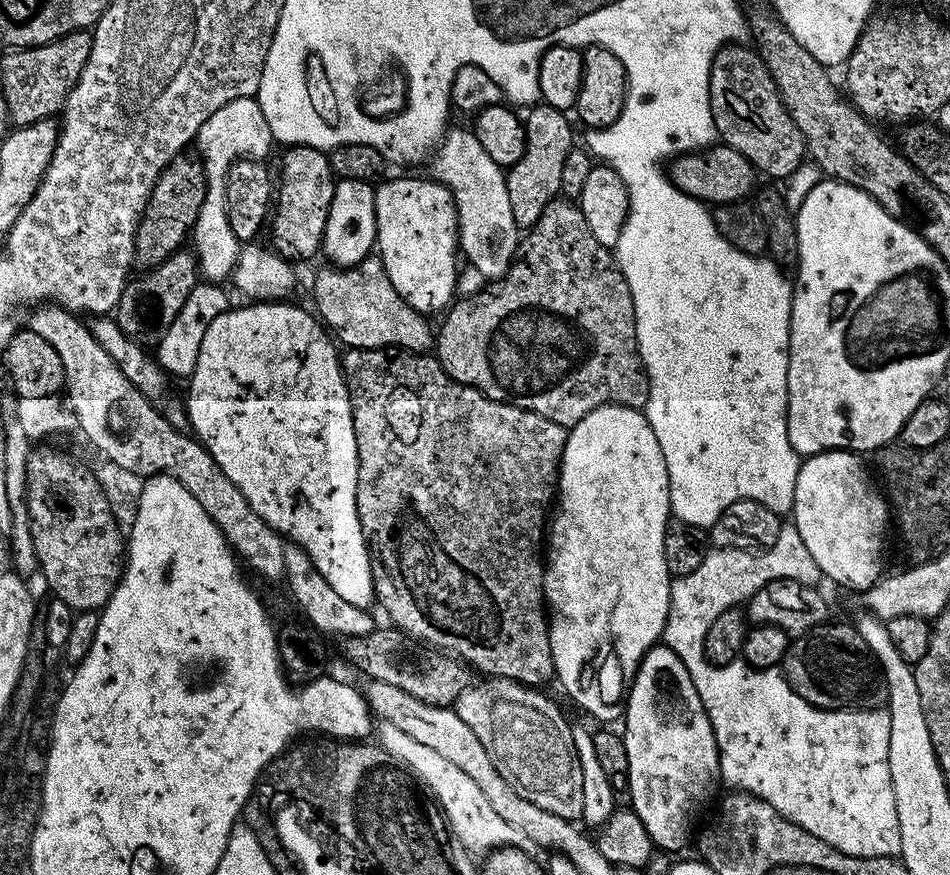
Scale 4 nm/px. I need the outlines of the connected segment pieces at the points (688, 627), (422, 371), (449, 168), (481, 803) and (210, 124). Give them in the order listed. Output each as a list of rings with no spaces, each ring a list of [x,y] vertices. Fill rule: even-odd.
[[[784,522],[780,526],[780,537],[778,542],[774,542],[772,548],[763,550],[749,550],[746,548],[718,548],[713,547],[702,558],[702,566],[698,570],[693,570],[691,574],[677,576],[673,579],[672,589],[670,590],[670,606],[668,607],[668,617],[664,623],[664,634],[662,637],[663,647],[674,650],[678,658],[686,666],[690,678],[694,682],[694,690],[698,690],[698,698],[710,718],[710,726],[714,730],[714,738],[718,742],[720,751],[720,774],[723,783],[729,789],[738,792],[748,792],[752,796],[757,796],[762,802],[774,806],[774,810],[780,816],[785,816],[790,822],[802,826],[814,838],[822,838],[834,850],[842,850],[842,854],[850,854],[860,858],[878,858],[879,856],[899,857],[900,847],[902,846],[902,834],[898,830],[898,806],[894,802],[894,786],[890,782],[890,766],[888,765],[888,751],[890,750],[890,714],[887,710],[825,710],[816,708],[813,704],[807,704],[804,699],[797,694],[788,684],[788,679],[777,669],[762,668],[754,669],[749,664],[743,662],[733,662],[730,664],[714,664],[708,659],[706,645],[708,642],[708,631],[714,626],[714,618],[718,614],[733,611],[737,606],[743,605],[762,586],[766,586],[775,580],[787,580],[789,578],[814,578],[820,576],[820,567],[814,558],[810,558],[810,550],[806,550],[806,542],[802,542],[802,534],[798,534],[795,523]]]
[[[350,348],[343,353],[340,369],[344,371],[344,381],[350,394],[354,438],[358,446],[356,509],[364,540],[368,544],[368,556],[372,560],[372,581],[376,587],[375,599],[378,604],[380,600],[385,614],[392,619],[389,621],[405,636],[463,660],[477,673],[485,672],[485,677],[544,686],[540,684],[553,679],[554,669],[548,637],[549,617],[546,615],[544,599],[546,560],[542,549],[546,544],[546,517],[558,492],[560,462],[564,459],[568,432],[562,425],[542,418],[542,414],[491,400],[478,390],[450,378],[432,354],[405,352],[402,348]]]
[[[449,127],[444,133],[444,139],[440,141],[436,151],[430,157],[430,165],[432,164],[431,179],[437,180],[439,184],[445,184],[450,190],[450,194],[456,203],[456,227],[458,229],[458,248],[469,265],[474,267],[481,273],[485,281],[501,280],[508,273],[508,267],[511,266],[512,260],[516,256],[517,247],[522,239],[521,233],[518,231],[514,222],[514,210],[510,210],[510,190],[506,190],[506,172],[505,169],[498,166],[498,162],[494,162],[494,158],[490,158],[490,154],[486,154],[486,150],[482,146],[482,142],[478,142],[475,131],[464,128]]]
[[[381,723],[378,728],[379,743],[387,750],[395,760],[406,762],[407,767],[414,773],[417,781],[422,782],[423,787],[434,797],[440,805],[447,827],[457,837],[459,843],[467,846],[468,851],[473,854],[487,854],[494,848],[520,848],[523,852],[533,851],[533,842],[522,834],[515,826],[510,826],[490,806],[486,795],[478,788],[474,779],[464,774],[458,766],[454,766],[449,759],[442,758],[435,750],[422,746],[397,726]]]
[[[250,96],[226,102],[222,110],[214,110],[214,114],[210,114],[206,122],[202,122],[196,132],[194,148],[197,148],[195,151],[198,153],[198,159],[204,165],[206,198],[202,202],[202,210],[198,210],[196,225],[192,227],[190,244],[193,244],[191,247],[194,249],[199,275],[208,282],[224,282],[220,280],[227,281],[231,277],[242,247],[242,242],[234,234],[234,230],[230,230],[226,202],[228,167],[235,160],[245,158],[264,160],[267,152],[274,148],[270,126],[262,114],[262,106],[258,106],[258,102]]]

